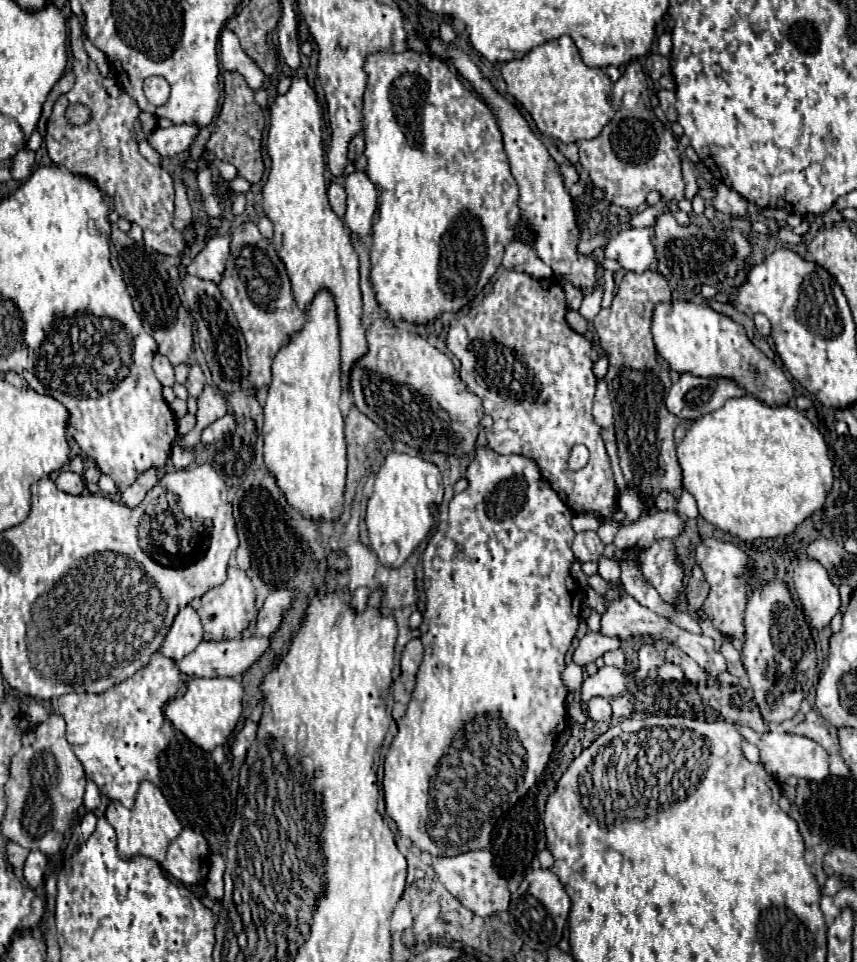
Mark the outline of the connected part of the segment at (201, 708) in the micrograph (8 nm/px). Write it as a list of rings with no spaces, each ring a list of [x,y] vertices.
[[[192,677],[188,681],[188,691],[166,705],[166,717],[196,747],[212,753],[216,747],[224,745],[232,735],[232,731],[236,729],[236,723],[240,721],[240,715],[242,715],[242,695],[244,695],[244,689],[238,683],[238,679]]]

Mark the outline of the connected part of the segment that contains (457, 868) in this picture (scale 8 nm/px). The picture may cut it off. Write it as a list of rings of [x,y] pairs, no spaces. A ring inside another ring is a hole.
[[[482,849],[482,851],[470,851],[462,853],[458,857],[434,857],[432,867],[442,881],[442,885],[472,913],[480,917],[490,917],[498,915],[500,911],[508,909],[510,903],[510,883],[512,879],[504,877],[496,869],[496,857],[492,849]]]

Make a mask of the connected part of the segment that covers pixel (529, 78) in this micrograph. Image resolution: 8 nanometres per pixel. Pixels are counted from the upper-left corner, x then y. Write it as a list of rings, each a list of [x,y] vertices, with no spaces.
[[[566,35],[536,47],[524,59],[504,63],[502,77],[508,93],[532,115],[538,131],[562,143],[594,139],[614,117],[610,77],[598,67],[588,67],[574,41]]]

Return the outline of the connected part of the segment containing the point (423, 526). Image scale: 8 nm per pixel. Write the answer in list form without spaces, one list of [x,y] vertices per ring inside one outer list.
[[[392,453],[386,457],[376,475],[374,493],[368,499],[366,511],[370,545],[376,551],[380,565],[398,569],[412,555],[434,523],[432,507],[442,503],[442,491],[442,475],[436,465],[406,453]]]

